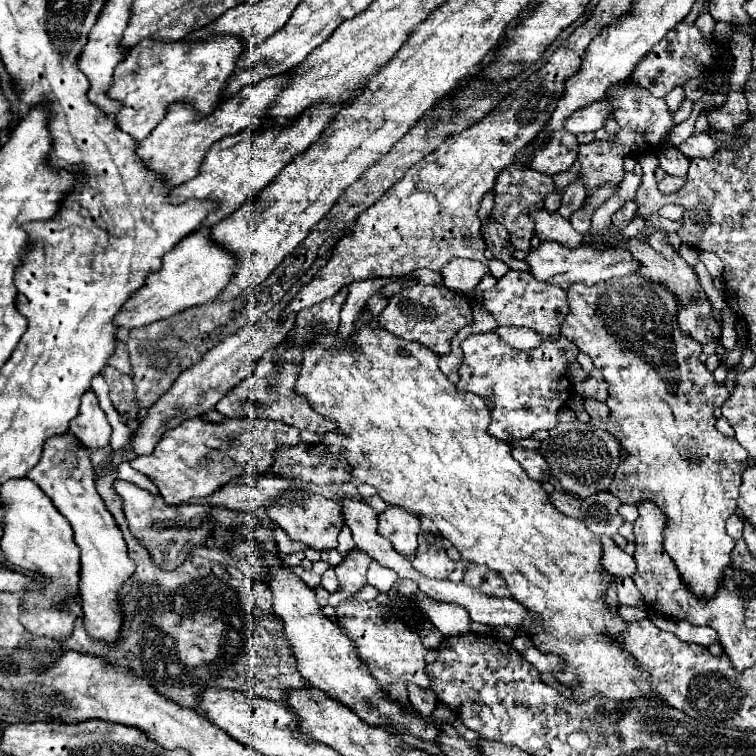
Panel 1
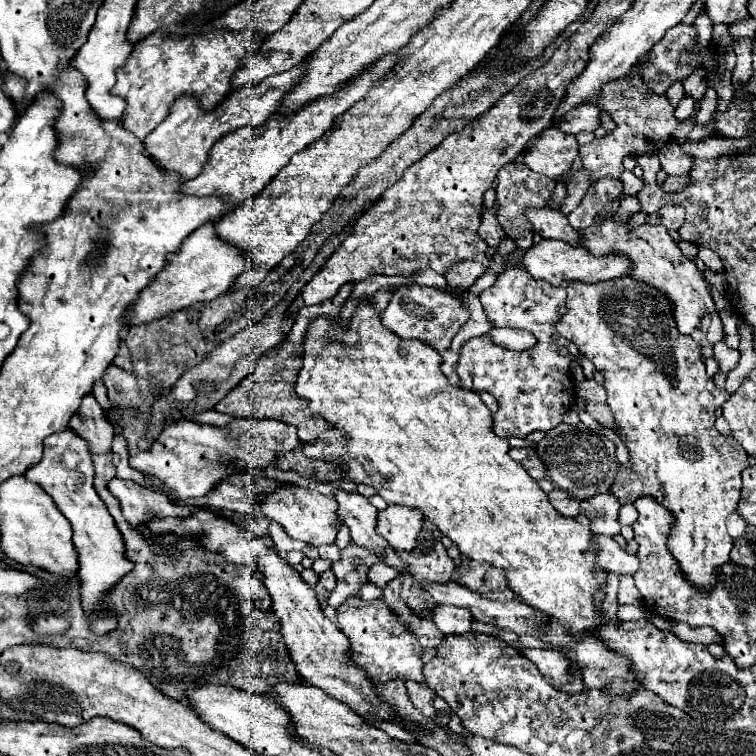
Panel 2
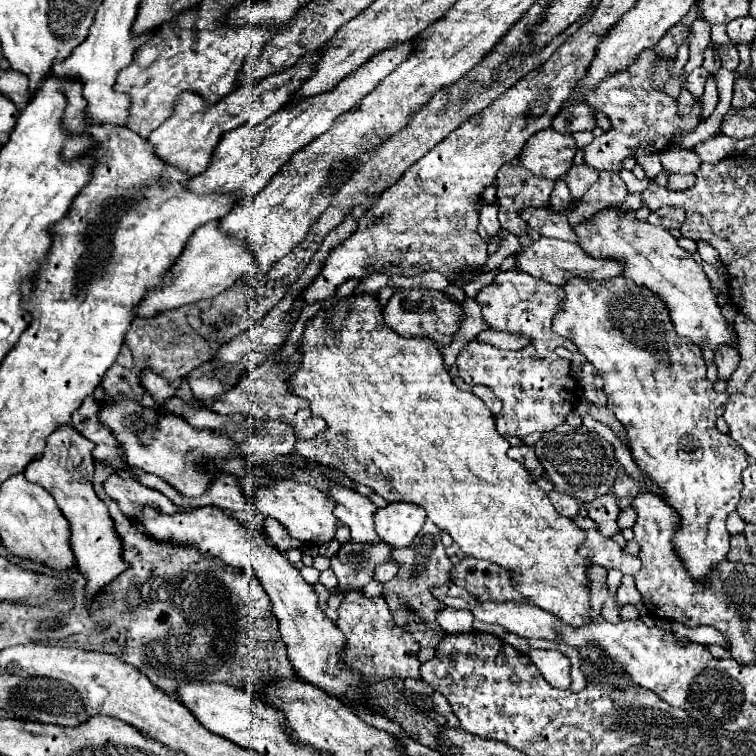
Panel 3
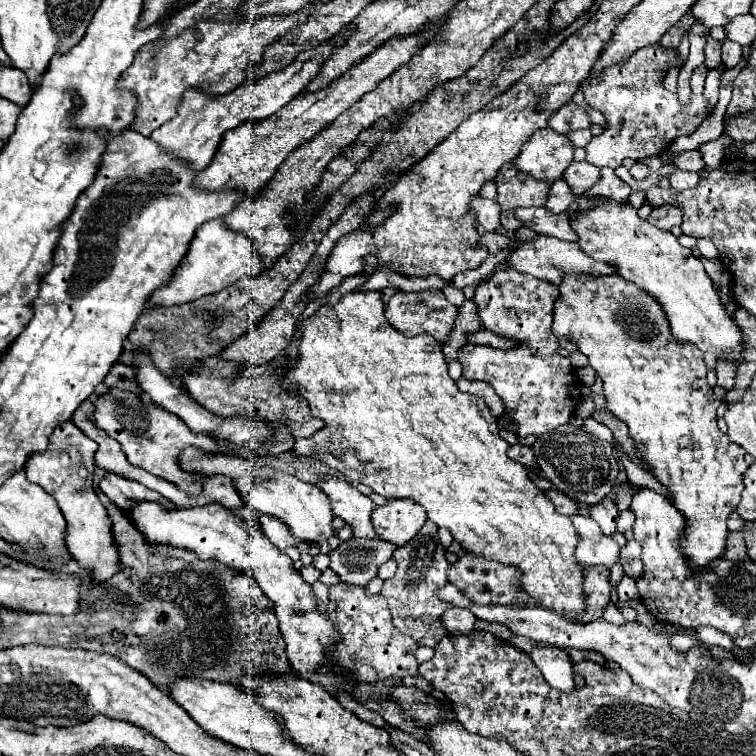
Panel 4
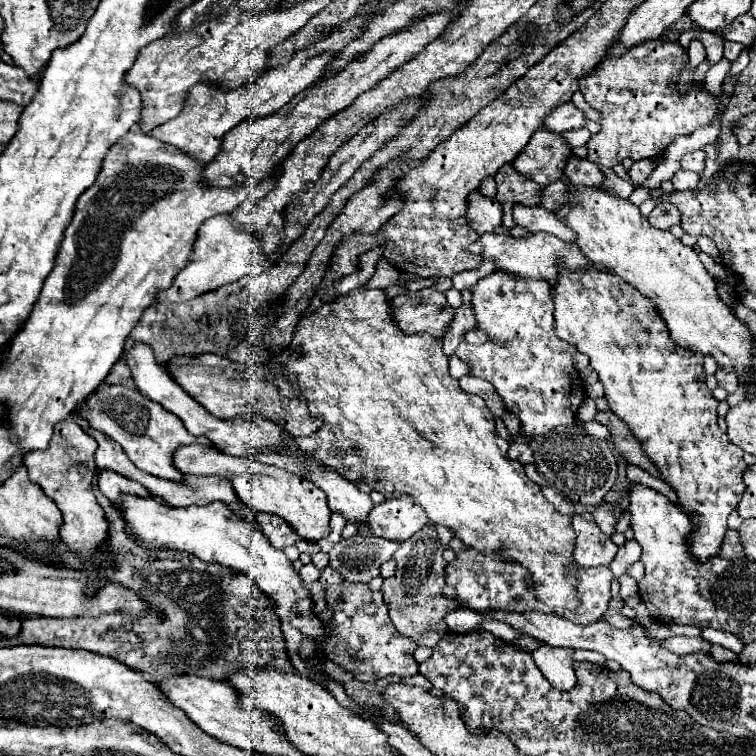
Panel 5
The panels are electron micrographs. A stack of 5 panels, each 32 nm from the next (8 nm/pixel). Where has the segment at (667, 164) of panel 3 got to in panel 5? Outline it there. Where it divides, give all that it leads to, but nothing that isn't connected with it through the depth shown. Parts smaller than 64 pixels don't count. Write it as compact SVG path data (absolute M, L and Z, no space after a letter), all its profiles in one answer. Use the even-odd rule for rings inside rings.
M696 150L696 152L690 152L690 154L684 154L680 164L684 170L692 170L696 174L702 174L704 172L704 166L706 166L706 152L704 150Z

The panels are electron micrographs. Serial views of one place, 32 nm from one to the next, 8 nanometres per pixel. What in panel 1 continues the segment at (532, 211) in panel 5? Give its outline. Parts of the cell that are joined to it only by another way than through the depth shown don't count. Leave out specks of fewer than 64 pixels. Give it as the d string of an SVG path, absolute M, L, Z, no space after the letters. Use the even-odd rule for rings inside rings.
M540 210L540 212L532 212L532 220L534 220L534 232L540 240L552 240L552 242L560 242L568 248L576 248L582 244L584 236L578 234L568 220L564 220L558 212L548 212L548 210Z

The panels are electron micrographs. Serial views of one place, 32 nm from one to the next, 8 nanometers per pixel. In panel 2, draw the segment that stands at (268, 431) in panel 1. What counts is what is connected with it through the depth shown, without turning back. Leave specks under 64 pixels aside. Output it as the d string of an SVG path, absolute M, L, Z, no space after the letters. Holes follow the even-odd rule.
M114 408L114 418L108 420L112 426L122 428L122 436L128 444L130 466L144 474L152 474L162 480L178 498L188 500L194 496L208 494L222 478L230 476L230 462L240 460L248 468L266 468L274 462L278 452L288 452L298 446L296 428L280 422L280 420L256 420L256 418L238 418L232 420L232 428L226 434L224 428L200 426L192 420L168 420L164 424L164 432L156 438L156 444L148 448L148 452L140 452L136 448L136 440L144 438L144 424L148 424L148 410L134 410L134 408ZM242 434L242 440L236 438Z

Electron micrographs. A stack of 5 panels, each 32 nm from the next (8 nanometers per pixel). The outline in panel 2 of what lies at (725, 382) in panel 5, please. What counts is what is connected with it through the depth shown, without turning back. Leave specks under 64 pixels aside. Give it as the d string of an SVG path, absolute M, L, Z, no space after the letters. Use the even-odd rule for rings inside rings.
M720 342L720 344L714 346L714 358L716 358L718 366L720 366L720 372L728 374L730 370L734 370L734 368L738 366L740 352L738 352L738 350L732 350L732 348L728 348L724 342Z

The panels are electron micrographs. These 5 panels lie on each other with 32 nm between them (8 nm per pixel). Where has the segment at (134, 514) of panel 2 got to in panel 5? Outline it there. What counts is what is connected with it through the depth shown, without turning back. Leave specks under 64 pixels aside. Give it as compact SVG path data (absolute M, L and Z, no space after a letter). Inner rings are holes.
M100 470L98 488L114 504L120 502L120 492L134 494L134 496L150 496L148 490L142 484L138 484L134 480L128 480L128 478L124 478L122 474L118 474L114 470Z

